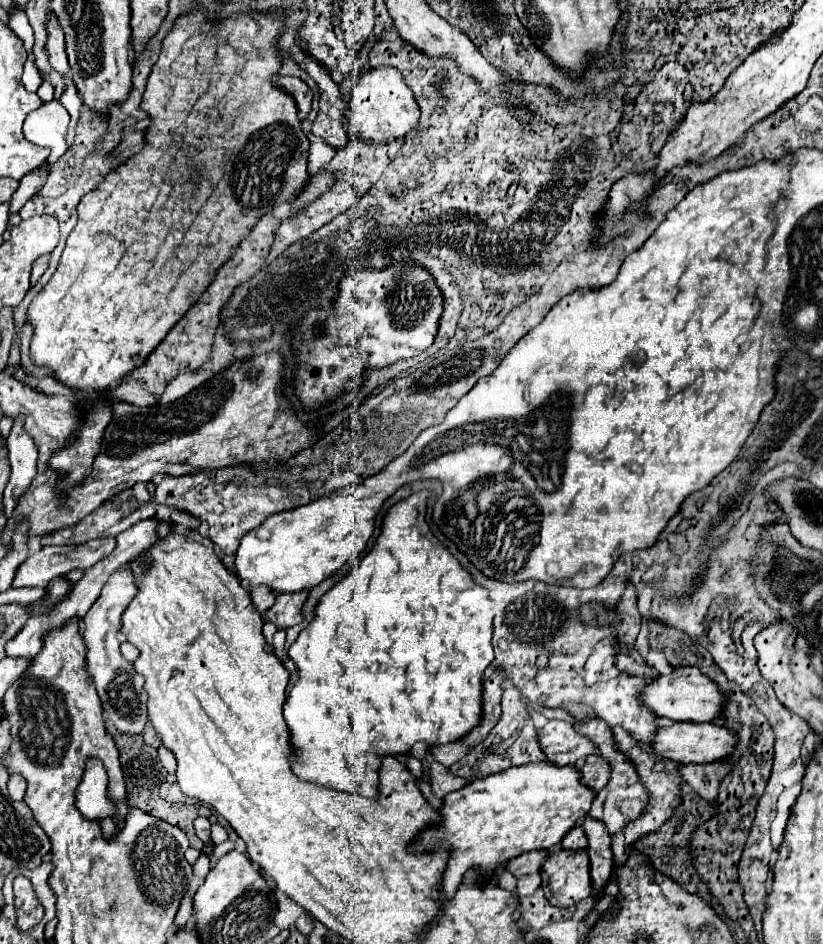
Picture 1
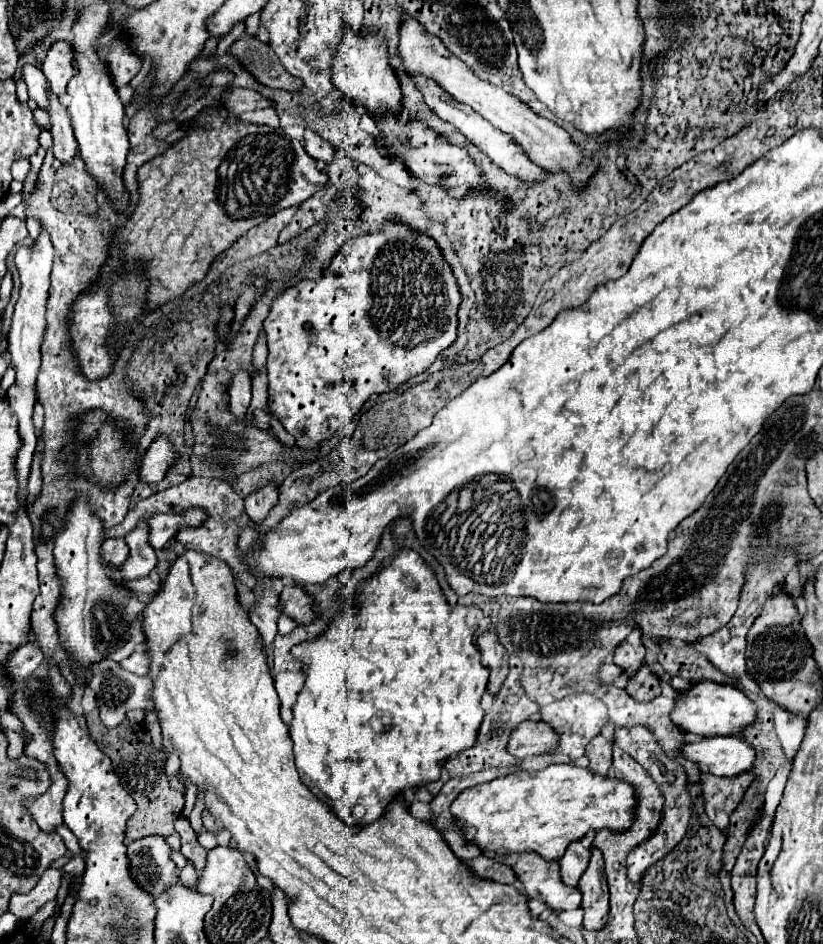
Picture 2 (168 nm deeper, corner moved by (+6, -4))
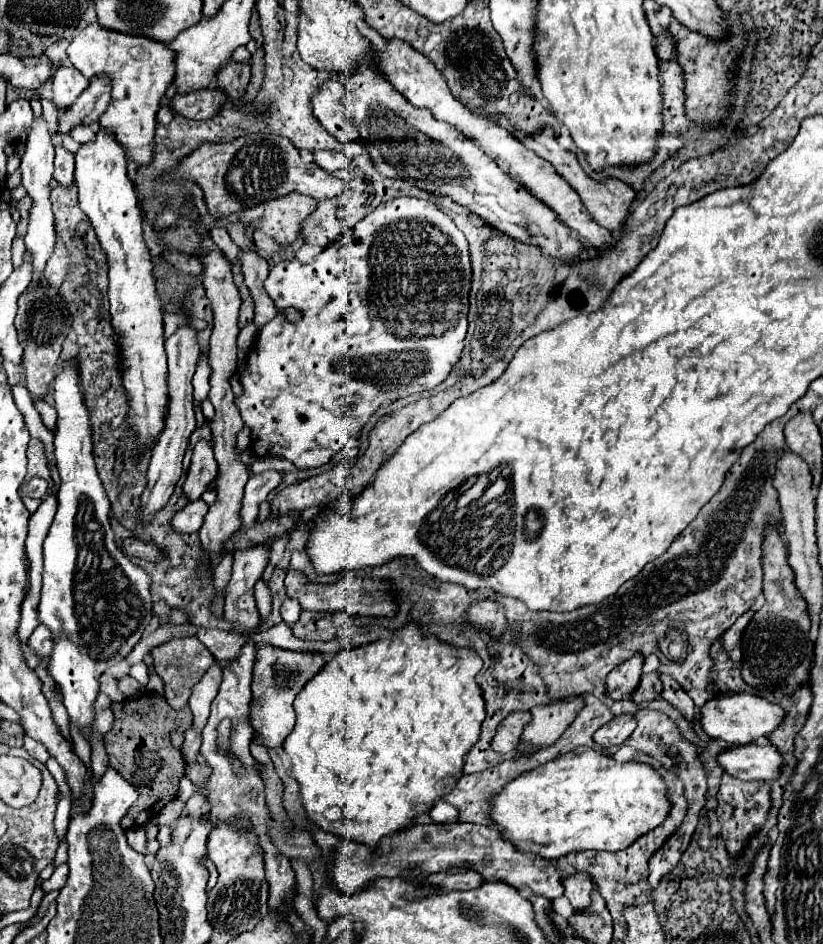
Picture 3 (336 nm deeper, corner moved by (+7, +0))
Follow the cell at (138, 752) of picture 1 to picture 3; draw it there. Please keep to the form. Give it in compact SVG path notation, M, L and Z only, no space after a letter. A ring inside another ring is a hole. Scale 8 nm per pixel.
M147 691L141 697L131 697L121 703L111 705L115 713L115 723L111 731L103 735L109 765L123 775L139 793L139 801L129 807L129 813L121 819L121 827L129 829L135 825L143 825L147 819L155 817L161 807L177 797L179 779L185 771L183 755L171 743L171 731L187 731L193 723L193 713L189 707L173 709L163 697Z

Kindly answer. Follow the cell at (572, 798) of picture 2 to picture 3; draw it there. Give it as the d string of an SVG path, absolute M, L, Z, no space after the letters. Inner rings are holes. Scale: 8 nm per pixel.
M577 747L557 759L523 773L515 781L507 783L503 791L493 797L491 819L503 827L503 837L509 839L517 849L525 853L535 853L543 859L559 859L573 851L621 851L633 845L637 837L649 833L669 815L669 799L665 781L659 773L645 763L629 761L619 763L609 755L595 751L591 747Z

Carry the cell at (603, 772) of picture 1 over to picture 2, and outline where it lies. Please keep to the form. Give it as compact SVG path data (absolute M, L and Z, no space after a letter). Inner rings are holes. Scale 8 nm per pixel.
M596 735L588 743L584 755L590 759L588 769L592 773L598 773L598 775L606 777L608 771L610 771L610 765L612 765L612 741L606 741L602 735Z

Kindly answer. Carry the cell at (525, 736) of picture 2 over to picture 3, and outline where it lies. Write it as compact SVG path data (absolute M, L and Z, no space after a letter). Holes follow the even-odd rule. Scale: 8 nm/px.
M523 711L509 713L501 721L501 725L497 727L497 733L495 733L493 741L491 741L491 747L497 753L513 753L517 749L521 731L529 721L531 721L531 713L523 713Z

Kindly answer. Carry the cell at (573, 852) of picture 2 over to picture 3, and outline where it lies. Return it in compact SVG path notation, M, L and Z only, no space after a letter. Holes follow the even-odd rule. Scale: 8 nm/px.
M577 873L575 877L565 877L563 879L563 887L565 887L565 897L571 903L573 913L581 913L591 905L591 891L593 891L593 883L589 879L589 875Z

